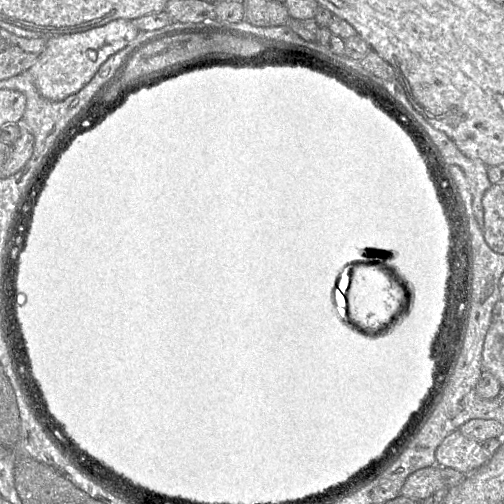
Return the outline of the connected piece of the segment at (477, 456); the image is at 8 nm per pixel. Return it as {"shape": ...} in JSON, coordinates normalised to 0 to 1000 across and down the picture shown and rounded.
{"shape":[[[911,851],[899,855],[873,879],[863,897],[865,921],[873,927],[905,931],[921,940],[935,940],[956,927],[974,905],[958,891],[954,877],[927,867]]]}

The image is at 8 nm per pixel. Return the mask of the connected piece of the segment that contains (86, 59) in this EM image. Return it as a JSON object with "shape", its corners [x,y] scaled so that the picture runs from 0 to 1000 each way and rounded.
{"shape":[[[238,36],[169,62],[93,71],[89,97],[50,145],[63,155],[85,192],[103,200],[125,198],[175,167],[198,131],[264,81],[274,65],[260,40]]]}

